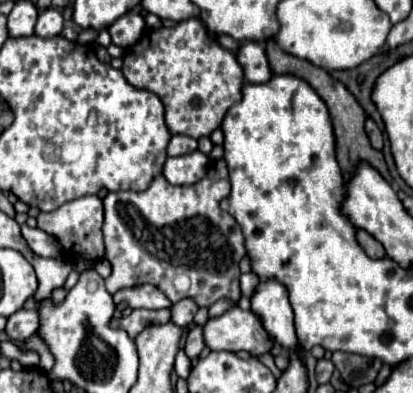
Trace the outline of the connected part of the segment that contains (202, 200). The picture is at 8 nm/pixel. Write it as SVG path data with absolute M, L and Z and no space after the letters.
M224 160L211 162L206 176L196 184L172 186L164 176L152 180L144 192L110 192L104 198L104 246L106 258L112 264L112 274L106 278L110 294L120 288L152 284L160 288L172 304L182 298L192 298L198 306L210 308L218 300L240 300L240 268L238 262L246 256L244 236L236 220L220 210L220 200L230 194L228 168Z

